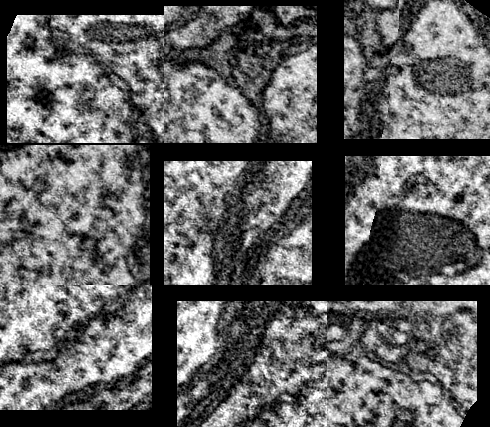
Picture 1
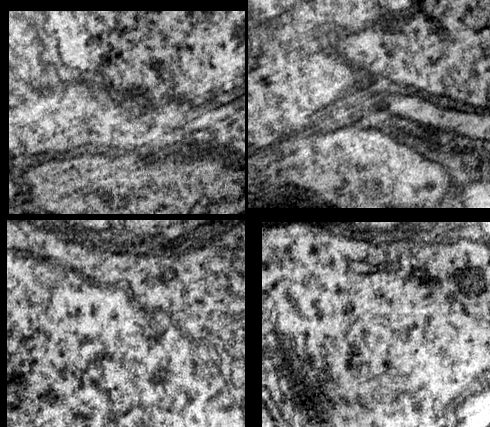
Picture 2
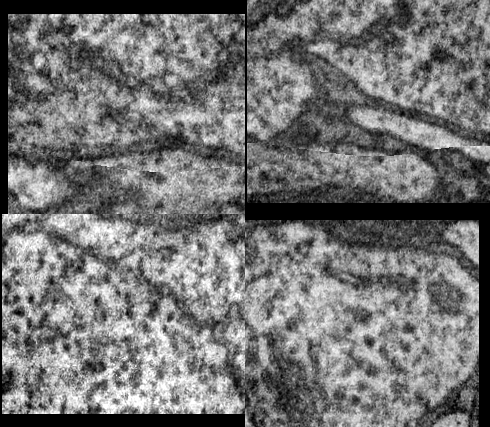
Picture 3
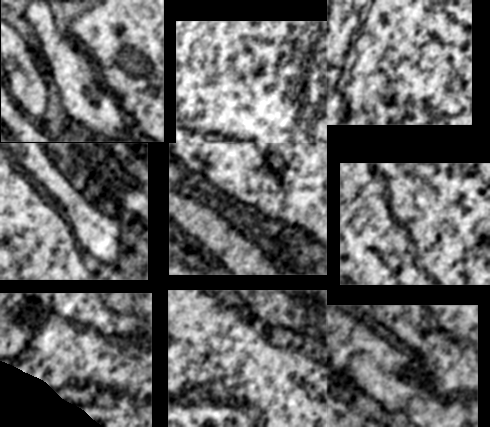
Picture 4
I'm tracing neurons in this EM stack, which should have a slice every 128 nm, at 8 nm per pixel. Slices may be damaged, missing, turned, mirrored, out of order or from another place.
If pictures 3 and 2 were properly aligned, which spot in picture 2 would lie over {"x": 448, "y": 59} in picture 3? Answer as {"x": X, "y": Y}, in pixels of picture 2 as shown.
{"x": 450, "y": 38}

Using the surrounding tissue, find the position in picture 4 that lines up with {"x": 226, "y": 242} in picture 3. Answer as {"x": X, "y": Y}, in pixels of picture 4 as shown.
{"x": 310, "y": 190}

